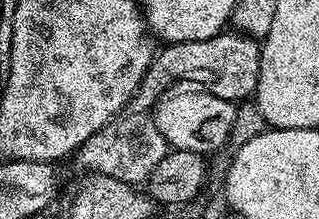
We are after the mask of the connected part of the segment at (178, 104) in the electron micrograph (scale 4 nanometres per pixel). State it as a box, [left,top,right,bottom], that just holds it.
[153,85,236,157]

